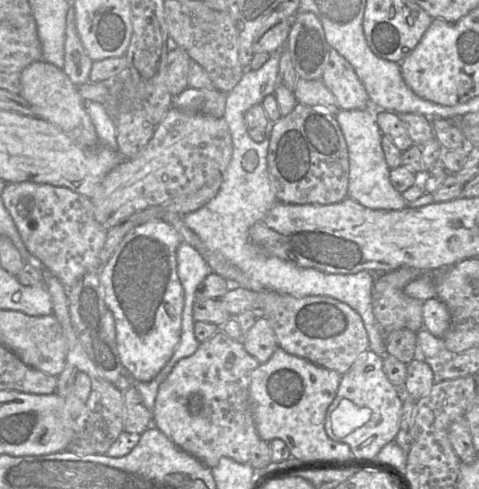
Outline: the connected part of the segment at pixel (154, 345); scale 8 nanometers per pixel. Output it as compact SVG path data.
M151 220L128 232L99 271L106 307L112 313L121 363L135 379L153 380L179 344L184 289L177 273L177 249L183 242L165 220Z

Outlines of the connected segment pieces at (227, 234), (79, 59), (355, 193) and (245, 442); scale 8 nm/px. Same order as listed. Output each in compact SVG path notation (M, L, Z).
M272 54L261 68L246 69L239 83L227 93L224 119L232 137L232 158L219 191L204 206L183 216L184 223L209 249L221 254L265 289L293 297L328 296L349 305L363 321L369 350L384 357L385 334L372 307L372 292L376 280L374 273L363 270L355 274L329 274L314 268L300 267L269 255L249 237L250 228L266 216L278 199L267 164L269 138L267 136L261 142L251 139L245 113L254 105L261 104L266 96L274 94L272 90L277 87L276 67L276 54Z
M70 2L66 15L63 72L76 86L89 82L93 61L86 54L76 30L75 13Z
M370 105L368 109L340 110L336 114L349 154L348 197L374 210L401 210L407 207L408 202L391 184L391 169L381 145L383 134L376 121L377 109Z
M222 330L200 343L197 351L181 359L160 384L152 410L153 425L164 433L178 448L194 456L210 469L220 459L228 457L247 464L260 442L249 395L250 376L260 363L244 348L241 340L230 338Z

